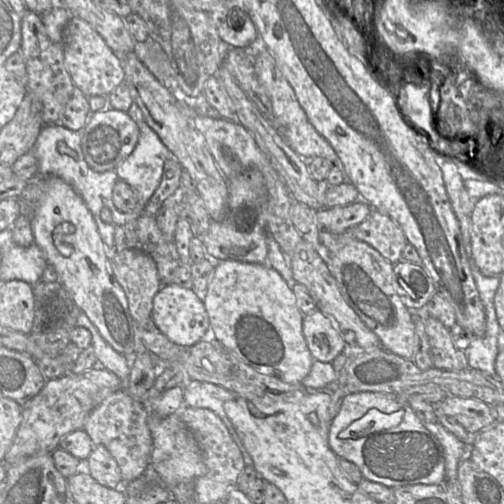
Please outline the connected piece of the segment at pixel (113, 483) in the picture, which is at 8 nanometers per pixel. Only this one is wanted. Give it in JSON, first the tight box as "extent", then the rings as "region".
{"extent":[88,446,123,489],"region":[[[94,446],[88,460],[90,474],[98,483],[111,489],[123,486],[120,467],[105,446]]]}

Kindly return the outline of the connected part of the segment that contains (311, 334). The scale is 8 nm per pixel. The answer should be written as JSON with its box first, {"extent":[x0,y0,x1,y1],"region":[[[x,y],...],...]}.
{"extent":[303,309,347,363],"region":[[[317,309],[304,316],[303,335],[317,361],[331,363],[347,346],[330,319]]]}

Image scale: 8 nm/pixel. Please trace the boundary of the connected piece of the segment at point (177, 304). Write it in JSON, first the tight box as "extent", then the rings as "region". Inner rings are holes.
{"extent":[151,284,211,347],"region":[[[175,284],[163,285],[155,295],[151,319],[172,343],[180,347],[191,347],[211,334],[204,301],[199,299],[193,290]]]}

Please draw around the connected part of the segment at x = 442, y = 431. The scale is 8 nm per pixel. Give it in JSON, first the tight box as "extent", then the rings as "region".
{"extent":[423,422,468,479],"region":[[[423,422],[423,425],[444,448],[445,479],[457,479],[458,466],[468,454],[468,444],[458,439],[438,422]]]}

